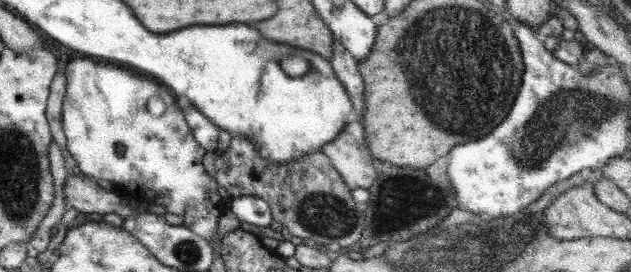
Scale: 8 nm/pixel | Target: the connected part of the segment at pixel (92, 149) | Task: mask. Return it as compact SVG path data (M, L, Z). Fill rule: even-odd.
M72 58L65 67L65 75L67 79L67 90L62 106L62 125L64 125L65 137L67 138L67 150L70 156L75 160L80 172L83 172L87 177L93 179L109 180L116 184L127 196L131 196L136 199L142 205L160 204L166 208L170 214L176 216L182 216L184 218L185 228L188 228L190 232L194 232L196 235L200 235L205 238L212 246L214 254L220 252L220 238L215 236L216 230L218 230L218 220L222 212L227 209L226 204L222 201L220 194L218 193L219 184L215 179L210 177L204 169L203 158L207 151L198 144L195 140L192 131L188 127L183 110L178 108L166 108L162 116L152 116L148 110L146 110L146 102L150 102L150 98L154 98L156 94L160 94L164 88L160 86L160 83L152 82L152 80L146 80L144 76L140 74L134 74L134 72L128 72L128 70L122 70L122 68L114 68L110 64L100 64L100 62L94 62L94 60L88 60L88 58Z

